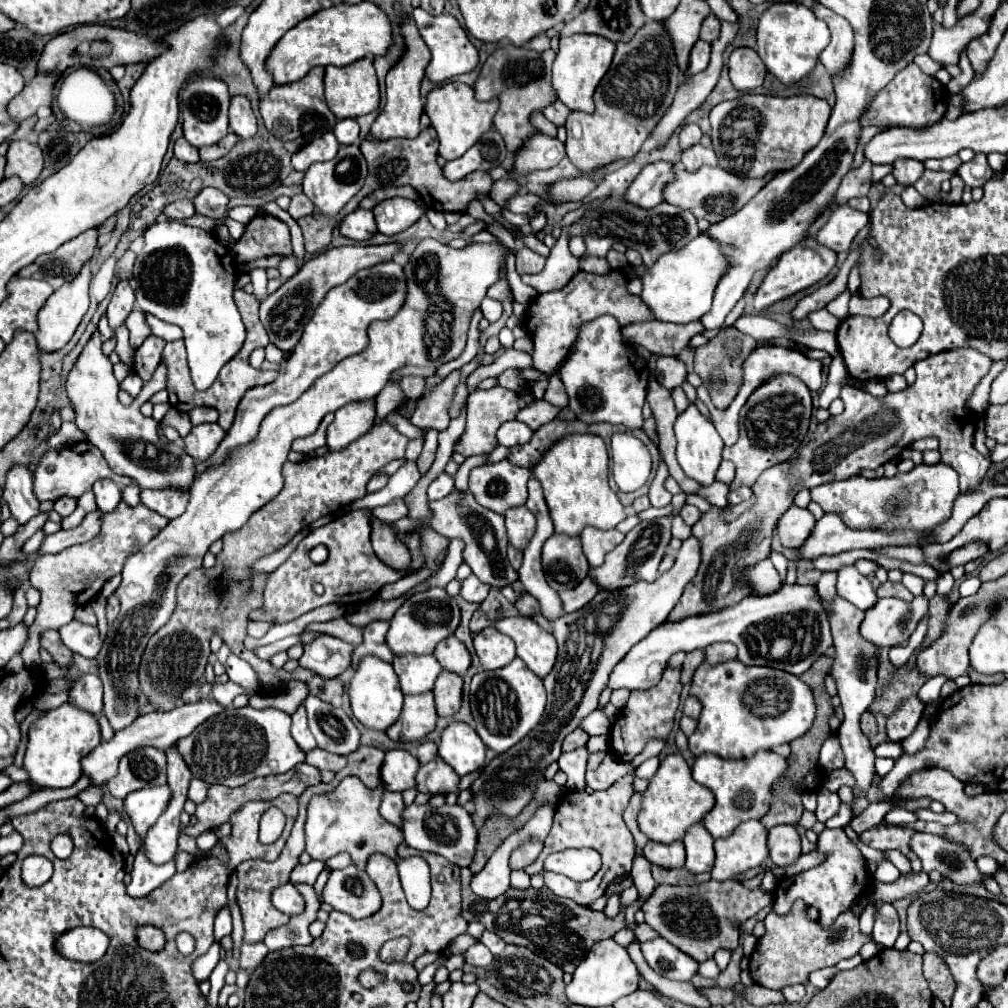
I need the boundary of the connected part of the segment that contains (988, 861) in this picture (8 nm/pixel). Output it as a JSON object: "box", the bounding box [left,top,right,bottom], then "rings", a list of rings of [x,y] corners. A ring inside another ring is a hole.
{"box":[977,857,999,877],"rings":[[[983,857],[983,859],[979,859],[979,861],[977,861],[977,869],[979,869],[983,875],[995,877],[995,873],[997,873],[999,865],[997,865],[997,861],[993,861],[991,857]]]}

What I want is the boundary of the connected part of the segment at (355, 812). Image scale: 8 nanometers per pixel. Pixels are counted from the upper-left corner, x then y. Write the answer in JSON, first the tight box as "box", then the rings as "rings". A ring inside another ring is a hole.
{"box":[305,777,403,871],"rings":[[[345,777],[333,791],[323,793],[321,801],[309,801],[305,823],[307,835],[305,851],[319,861],[327,861],[339,853],[349,853],[353,865],[357,865],[357,869],[361,871],[365,871],[367,859],[373,853],[397,857],[395,851],[397,845],[403,843],[403,833],[379,815],[381,793],[383,793],[381,787],[369,791],[357,777]]]}

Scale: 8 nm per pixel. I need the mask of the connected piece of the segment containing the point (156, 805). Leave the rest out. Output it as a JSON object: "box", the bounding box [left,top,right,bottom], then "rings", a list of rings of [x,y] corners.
{"box":[125,785,171,839],"rings":[[[159,785],[159,787],[147,787],[139,789],[127,795],[125,799],[125,809],[131,819],[131,825],[143,839],[147,829],[159,819],[159,815],[167,809],[171,801],[171,789],[169,785]]]}

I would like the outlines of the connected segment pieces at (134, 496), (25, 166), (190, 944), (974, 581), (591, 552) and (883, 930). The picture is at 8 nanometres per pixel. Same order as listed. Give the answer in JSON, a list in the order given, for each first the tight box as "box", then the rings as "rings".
[{"box":[123,485,141,505],"rings":[[[129,485],[129,487],[123,489],[123,501],[125,501],[127,505],[139,505],[139,503],[141,503],[139,493],[141,493],[141,489],[139,489],[137,485]]]},{"box":[5,141,43,185],"rings":[[[13,141],[7,151],[5,177],[17,175],[25,185],[31,185],[39,179],[43,169],[43,153],[37,143]]]},{"box":[177,933,195,955],"rings":[[[179,933],[177,935],[177,949],[183,955],[191,954],[195,949],[195,941],[189,933]]]},{"box":[959,575,981,597],"rings":[[[971,575],[971,577],[967,577],[967,579],[961,583],[961,587],[959,587],[959,593],[961,593],[961,597],[969,597],[969,595],[975,595],[975,593],[979,591],[979,587],[981,587],[981,581],[979,581],[979,577]]]},{"box":[581,529,625,567],"rings":[[[583,529],[581,541],[583,541],[583,553],[591,567],[599,567],[605,561],[605,555],[613,551],[621,541],[625,539],[625,533],[617,529]]]},{"box":[873,903,899,949],"rings":[[[883,903],[877,909],[875,927],[873,927],[873,941],[883,945],[885,949],[893,947],[895,939],[899,935],[899,917],[891,903]]]}]

